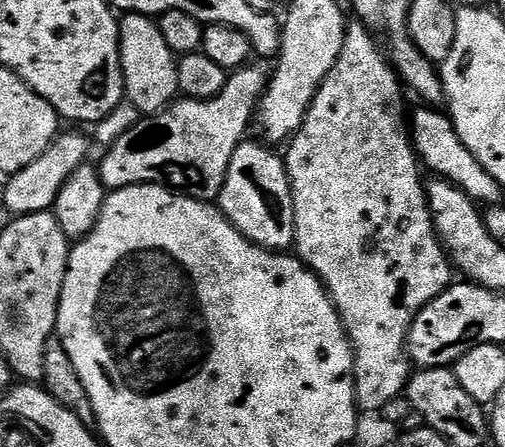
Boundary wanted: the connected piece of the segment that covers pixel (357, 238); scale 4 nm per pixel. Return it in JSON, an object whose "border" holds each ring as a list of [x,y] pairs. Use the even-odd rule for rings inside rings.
{"border":[[[351,22],[344,33],[344,45],[340,45],[340,57],[336,57],[336,65],[332,65],[328,77],[324,77],[300,129],[289,140],[290,148],[284,151],[294,206],[296,254],[322,280],[326,292],[330,295],[334,306],[338,308],[338,315],[342,318],[346,335],[350,339],[350,347],[354,350],[354,392],[358,398],[358,406],[363,412],[381,412],[382,407],[388,405],[388,401],[392,401],[397,395],[405,392],[406,384],[409,383],[412,374],[412,364],[406,356],[406,338],[412,321],[452,282],[452,276],[450,276],[452,264],[442,246],[441,239],[438,238],[438,232],[434,229],[434,217],[430,214],[428,191],[424,183],[422,187],[422,179],[418,176],[420,160],[418,152],[414,149],[414,140],[410,137],[408,106],[406,107],[406,99],[402,96],[402,91],[404,92],[404,84],[394,72],[394,67],[390,64],[379,36],[363,22]]]}

